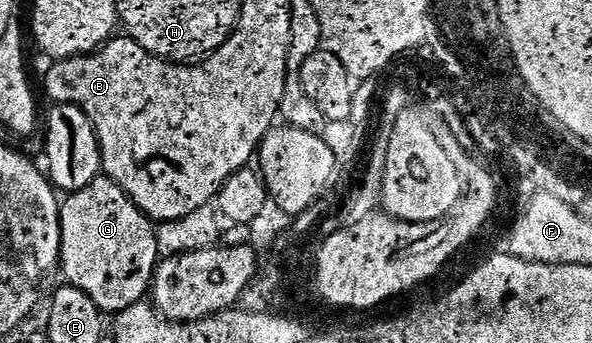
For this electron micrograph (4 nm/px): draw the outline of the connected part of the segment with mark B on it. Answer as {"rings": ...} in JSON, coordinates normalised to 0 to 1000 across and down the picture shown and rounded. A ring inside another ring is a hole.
{"rings":[[[201,102],[182,120],[172,143],[160,146],[159,155],[95,175],[88,187],[93,192],[79,213],[79,271],[88,283],[88,297],[133,309],[159,356],[164,414],[167,411],[169,429],[174,431],[171,440],[172,501],[213,554],[235,609],[269,650],[274,644],[307,647],[319,627],[331,621],[334,609],[350,609],[355,586],[375,554],[377,536],[395,504],[426,478],[427,461],[436,449],[438,426],[449,408],[461,373],[458,329],[465,329],[465,306],[480,306],[471,297],[471,271],[488,271],[488,248],[478,239],[478,224],[431,224],[431,213],[444,201],[444,190],[438,190],[438,166],[444,166],[438,143],[372,143],[341,184],[284,184],[275,169],[260,166],[257,155],[245,149],[245,137],[233,131],[218,102]]]}

